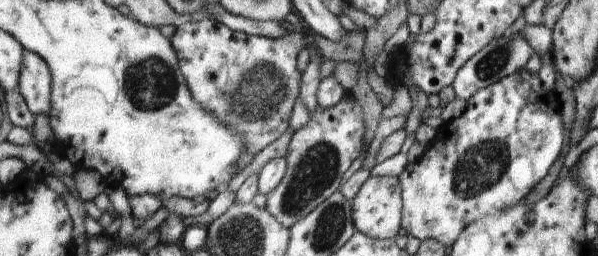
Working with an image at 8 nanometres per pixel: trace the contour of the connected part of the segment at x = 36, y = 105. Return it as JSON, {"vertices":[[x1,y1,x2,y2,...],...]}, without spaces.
{"vertices":[[26,49,20,92,36,115,50,116,52,113,53,81,53,69,50,69,49,61,41,54]]}

